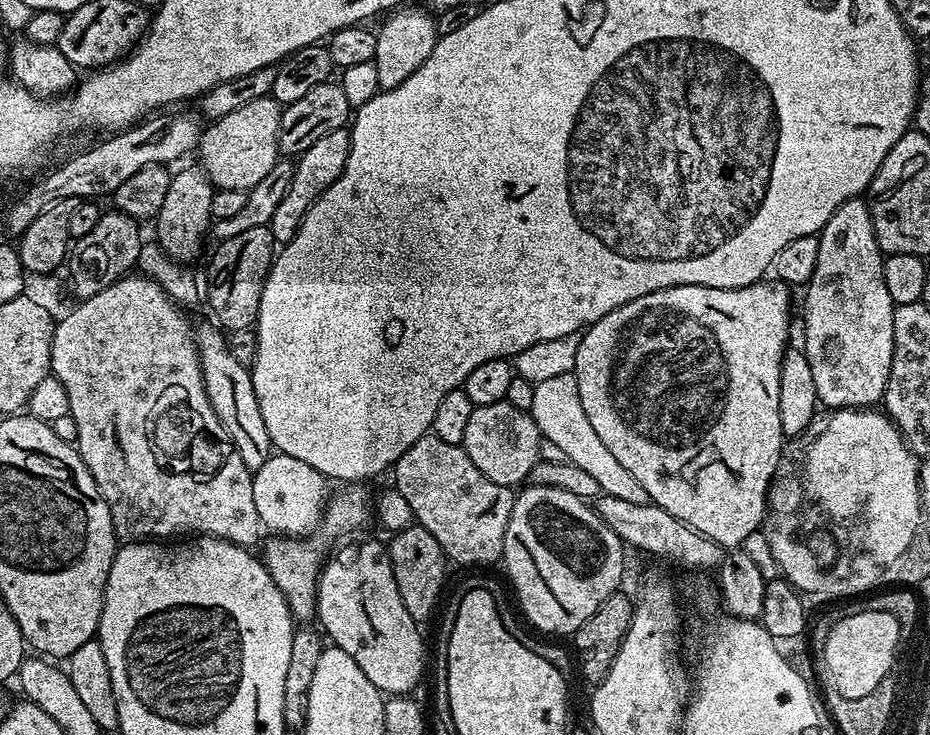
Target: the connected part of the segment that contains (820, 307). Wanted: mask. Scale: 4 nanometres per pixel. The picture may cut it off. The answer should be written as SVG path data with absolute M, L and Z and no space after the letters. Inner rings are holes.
M863 199L848 200L826 222L819 232L818 262L806 286L804 296L804 341L802 347L814 370L816 399L825 409L854 408L857 410L876 406L883 401L886 382L892 369L894 354L894 310L896 305L886 291L884 273L885 253L880 251L874 222Z

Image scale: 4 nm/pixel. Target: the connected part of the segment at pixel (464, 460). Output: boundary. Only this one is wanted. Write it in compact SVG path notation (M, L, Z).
M426 434L396 460L395 472L394 488L410 504L415 523L434 534L449 561L492 564L503 557L513 489L490 482L490 478L470 462L461 445L442 442L442 438Z

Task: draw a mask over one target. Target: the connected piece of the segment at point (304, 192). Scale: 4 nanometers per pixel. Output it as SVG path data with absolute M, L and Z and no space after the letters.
M347 127L322 134L322 138L318 138L318 142L314 142L314 146L310 146L300 153L292 169L290 186L286 190L282 202L278 202L278 210L274 210L274 218L270 225L272 237L276 240L277 245L283 246L292 241L297 228L300 227L300 221L308 213L310 205L342 174L349 154L350 132Z

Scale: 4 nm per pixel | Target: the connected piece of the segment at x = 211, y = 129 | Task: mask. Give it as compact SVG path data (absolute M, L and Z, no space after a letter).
M271 95L262 98L254 98L254 102L246 102L246 106L238 106L238 110L230 110L222 118L211 121L205 127L204 133L200 135L198 145L198 156L201 156L202 167L212 182L213 189L219 190L242 190L247 192L248 189L258 186L266 174L275 166L278 157L281 155L280 150L280 114L282 105L277 100L272 99Z

